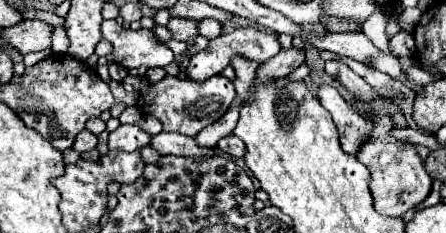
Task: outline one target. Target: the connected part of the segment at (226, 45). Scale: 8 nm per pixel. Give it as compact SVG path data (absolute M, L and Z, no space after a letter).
M239 27L239 29L235 29L235 31L227 33L227 35L223 33L223 35L215 37L215 39L211 39L209 45L207 45L207 49L195 53L195 55L191 57L191 61L189 61L187 75L189 75L191 79L195 79L195 81L203 81L203 79L207 79L207 77L211 77L211 75L221 73L221 69L225 69L225 65L231 61L231 57L233 57L235 53L239 53L239 55L243 55L243 57L247 57L247 59L265 63L267 59L275 57L279 51L281 51L281 43L277 41L277 37L275 37L273 33L267 33L267 31L259 29L259 27Z

